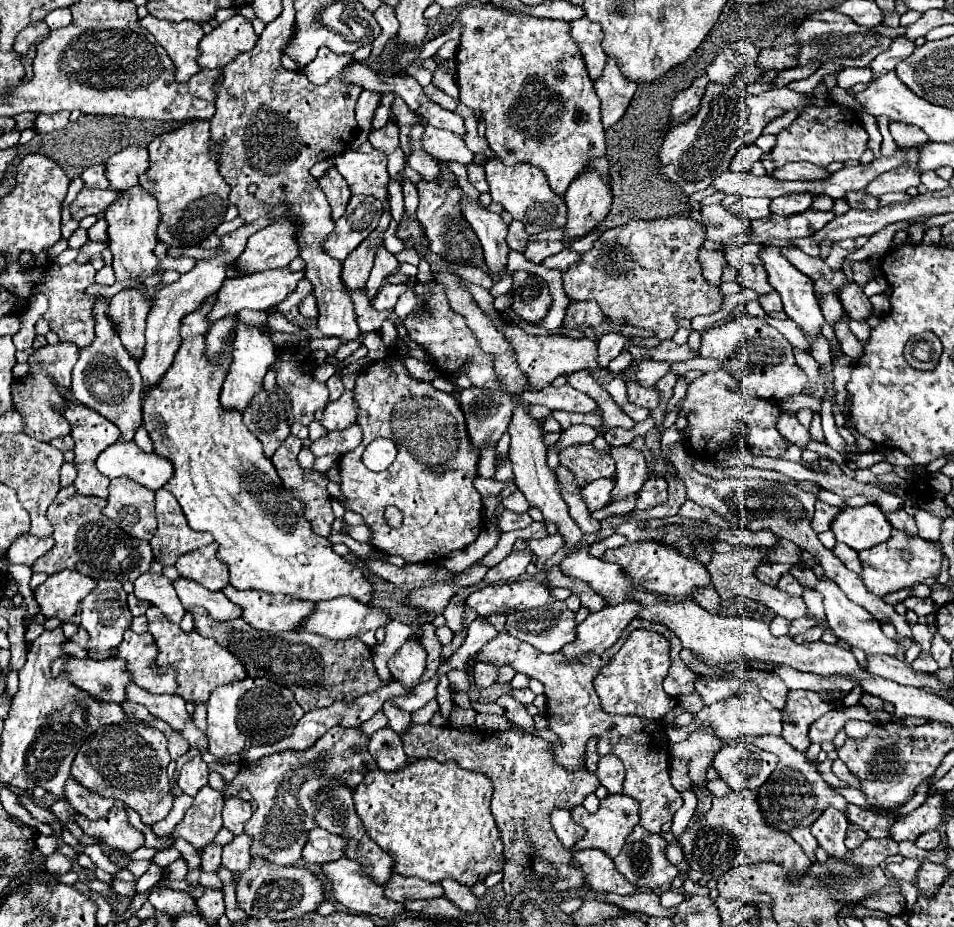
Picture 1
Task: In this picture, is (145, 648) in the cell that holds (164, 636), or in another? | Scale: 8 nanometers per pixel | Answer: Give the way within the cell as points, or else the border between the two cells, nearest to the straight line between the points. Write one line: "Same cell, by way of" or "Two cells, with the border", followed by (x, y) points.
Two cells, with the border (148, 631), (155, 638), (155, 643), (159, 648), (158, 664), (160, 665), (160, 667)

